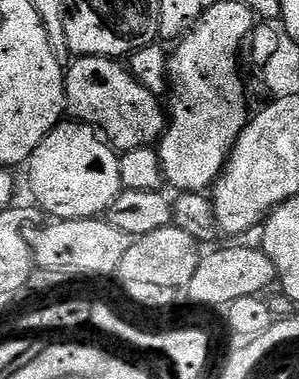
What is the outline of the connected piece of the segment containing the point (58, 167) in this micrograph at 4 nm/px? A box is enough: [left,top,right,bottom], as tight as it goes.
[30,119,122,221]

